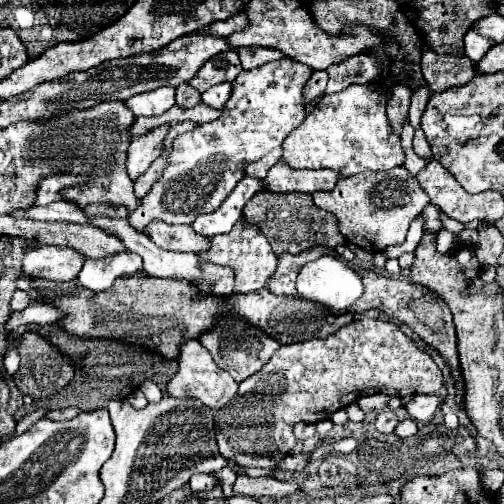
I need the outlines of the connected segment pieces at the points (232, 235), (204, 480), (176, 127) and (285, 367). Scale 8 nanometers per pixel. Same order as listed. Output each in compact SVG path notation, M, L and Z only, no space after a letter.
M240 216L236 226L228 234L210 236L208 240L210 240L210 246L204 252L198 252L196 256L202 262L212 262L216 266L232 268L234 292L238 292L238 294L248 294L248 292L262 290L266 286L268 276L276 270L276 256L270 248L270 242L260 232L260 228L256 228L256 224L250 224L244 216Z
M198 474L198 476L192 476L190 478L190 488L192 492L210 492L214 486L216 486L216 476L214 474Z
M180 122L180 124L172 124L172 128L170 128L168 136L166 136L166 148L170 148L170 142L174 140L174 136L176 136L176 134L188 132L188 130L192 130L192 128L194 128L194 124L192 124L192 122Z
M370 318L354 320L352 324L340 328L336 334L328 338L322 340L316 338L308 342L280 346L260 372L242 380L238 386L238 394L230 400L230 404L214 414L218 448L224 458L240 466L272 468L288 454L288 450L292 450L298 444L298 438L294 436L296 422L306 422L306 424L322 422L326 420L326 416L332 416L338 408L344 408L344 398L348 406L350 402L356 402L358 396L368 396L376 392L390 396L410 396L410 394L438 394L440 388L442 388L440 368L394 322L370 320Z

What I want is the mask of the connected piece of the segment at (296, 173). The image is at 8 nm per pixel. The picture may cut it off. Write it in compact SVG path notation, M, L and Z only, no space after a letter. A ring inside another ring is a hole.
M274 164L274 168L264 178L264 188L272 192L318 192L332 190L336 186L336 172L332 170L290 170L286 164Z

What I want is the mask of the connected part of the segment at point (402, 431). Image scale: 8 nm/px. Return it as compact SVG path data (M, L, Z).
M412 418L402 420L402 422L396 426L396 430L394 430L394 434L396 434L398 438L408 438L408 436L414 436L416 432L418 432L418 426L416 426L416 422L414 422Z

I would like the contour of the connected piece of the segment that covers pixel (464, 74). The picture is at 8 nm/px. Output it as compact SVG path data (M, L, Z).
M426 50L420 68L428 84L432 84L434 92L442 92L446 88L466 84L477 74L476 64L460 52L438 54L434 50Z

